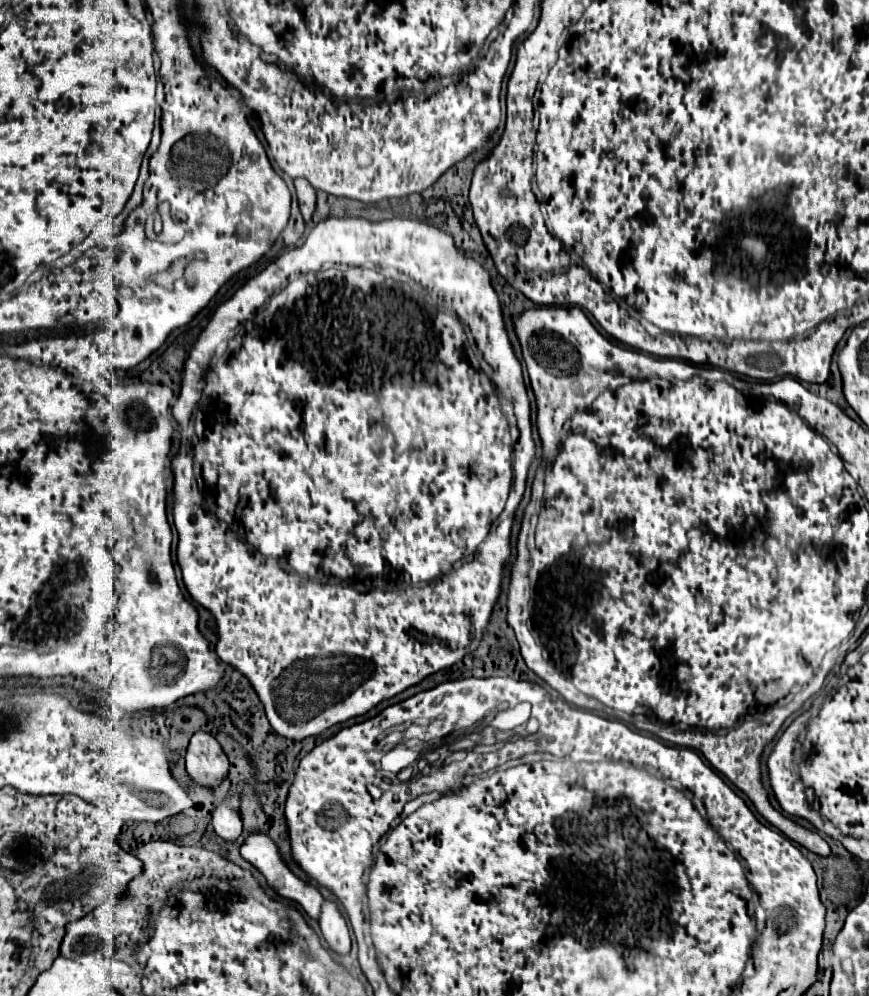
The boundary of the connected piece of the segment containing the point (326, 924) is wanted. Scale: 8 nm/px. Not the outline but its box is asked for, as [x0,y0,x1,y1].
[320,900,350,954]

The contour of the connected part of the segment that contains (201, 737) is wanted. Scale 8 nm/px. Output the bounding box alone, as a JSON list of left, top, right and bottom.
[186,732,228,786]

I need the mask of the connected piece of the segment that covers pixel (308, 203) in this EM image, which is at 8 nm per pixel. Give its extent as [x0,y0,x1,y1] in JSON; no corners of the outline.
[294,178,316,222]

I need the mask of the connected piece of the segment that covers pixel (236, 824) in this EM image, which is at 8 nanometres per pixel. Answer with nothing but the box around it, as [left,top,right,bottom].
[212,800,242,840]

